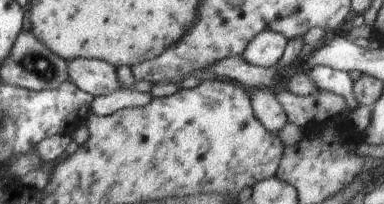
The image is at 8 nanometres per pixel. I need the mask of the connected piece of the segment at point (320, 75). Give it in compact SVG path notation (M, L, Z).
M320 65L314 66L310 70L308 77L316 88L329 90L343 96L347 102L347 112L351 112L360 106L353 92L354 80L346 71Z

